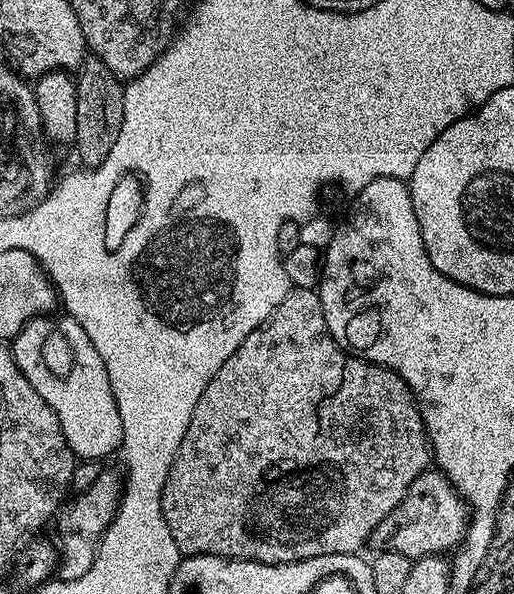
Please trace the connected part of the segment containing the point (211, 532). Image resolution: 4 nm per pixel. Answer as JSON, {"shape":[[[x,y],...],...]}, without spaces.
{"shape":[[[293,288],[285,296],[285,300],[281,300],[281,304],[277,304],[277,308],[273,308],[271,315],[256,330],[249,332],[249,336],[245,336],[245,340],[241,340],[241,348],[237,348],[237,352],[233,352],[233,356],[229,356],[229,360],[225,360],[225,364],[221,364],[221,368],[217,368],[217,372],[213,376],[213,380],[209,380],[205,392],[201,392],[201,396],[197,400],[197,408],[193,408],[193,416],[189,420],[189,428],[185,428],[185,440],[181,440],[181,448],[177,448],[177,456],[173,460],[169,476],[165,480],[163,515],[165,516],[165,524],[169,524],[169,528],[173,532],[173,540],[179,546],[180,551],[187,556],[208,554],[209,556],[221,556],[222,558],[239,558],[242,562],[264,562],[270,566],[276,566],[286,562],[309,560],[313,556],[354,554],[362,551],[363,545],[365,547],[368,545],[371,534],[377,528],[377,524],[381,524],[381,520],[389,512],[393,512],[393,508],[407,495],[407,489],[411,487],[413,480],[417,480],[420,472],[428,469],[432,462],[431,444],[427,440],[427,429],[423,423],[423,417],[419,414],[419,408],[415,404],[415,395],[411,393],[411,389],[407,387],[405,380],[401,380],[401,376],[396,370],[389,370],[386,366],[379,366],[376,362],[366,362],[364,358],[348,356],[335,343],[329,328],[325,324],[325,312],[321,308],[321,300],[318,293],[315,290],[296,290]]]}

